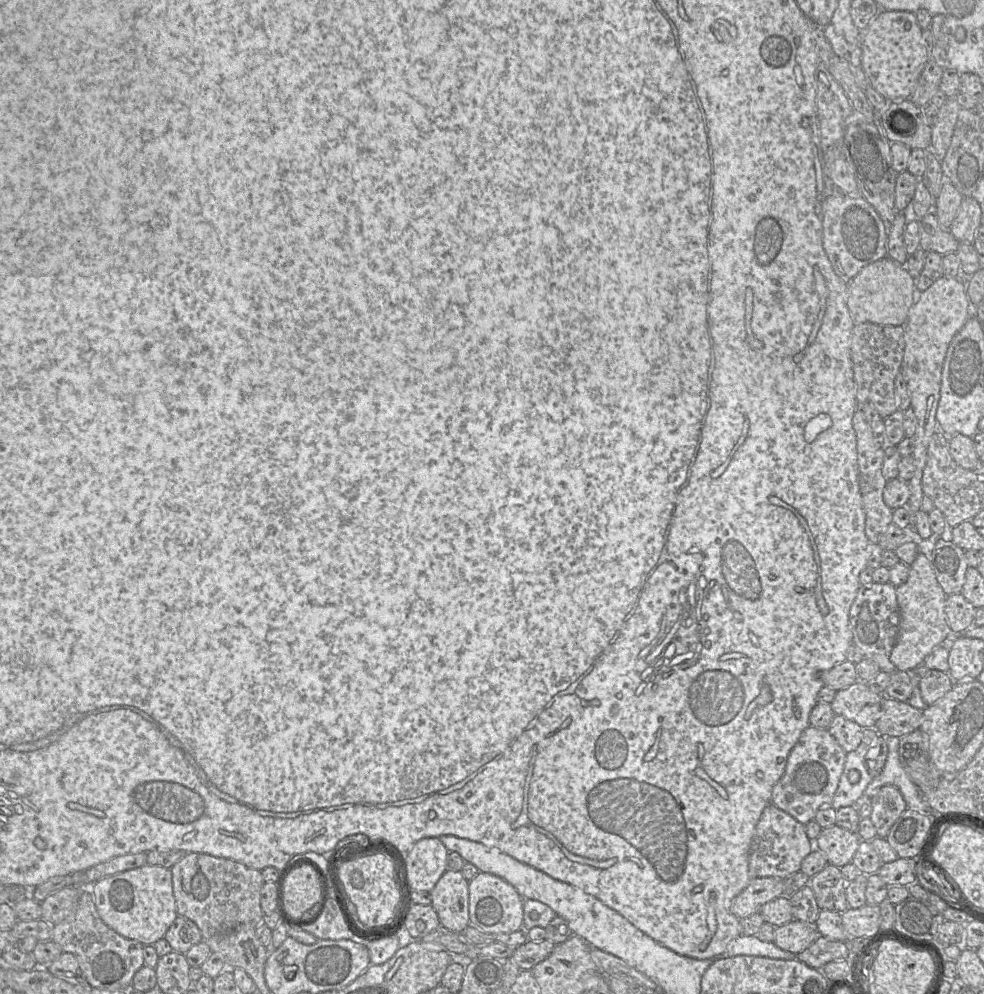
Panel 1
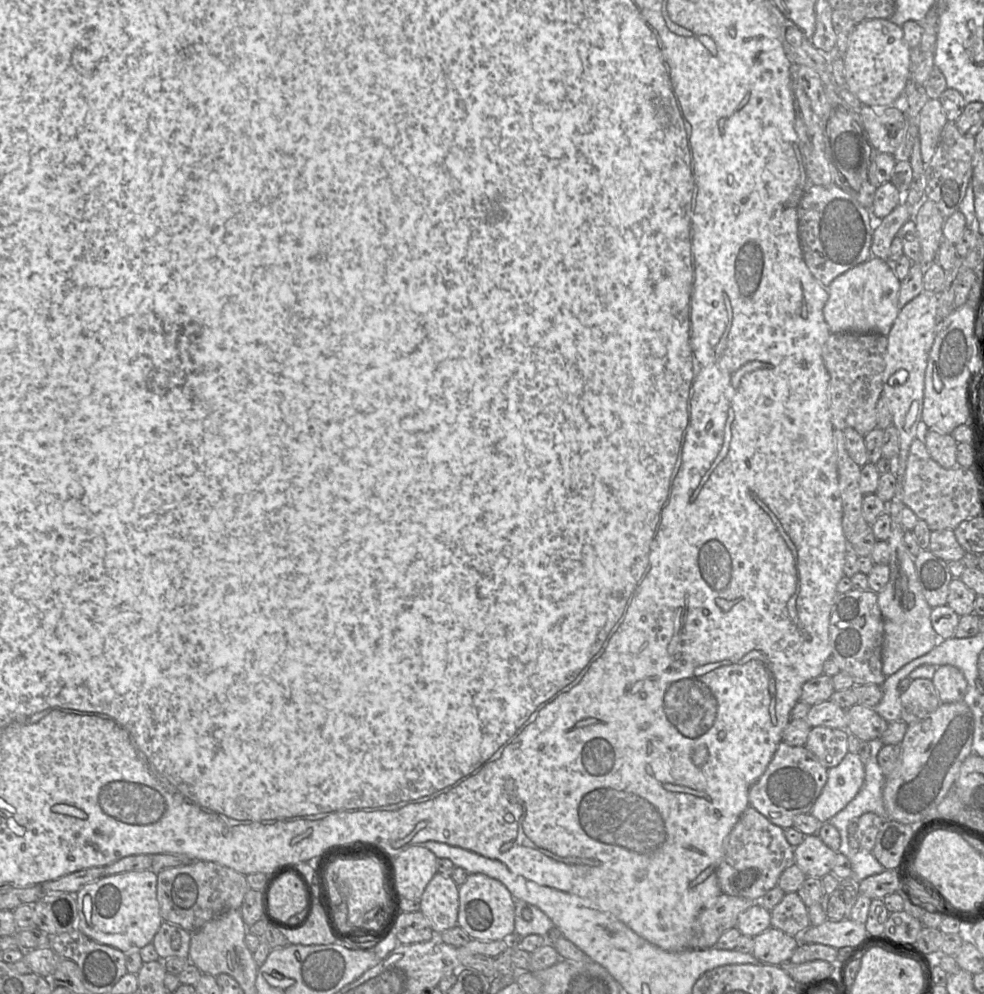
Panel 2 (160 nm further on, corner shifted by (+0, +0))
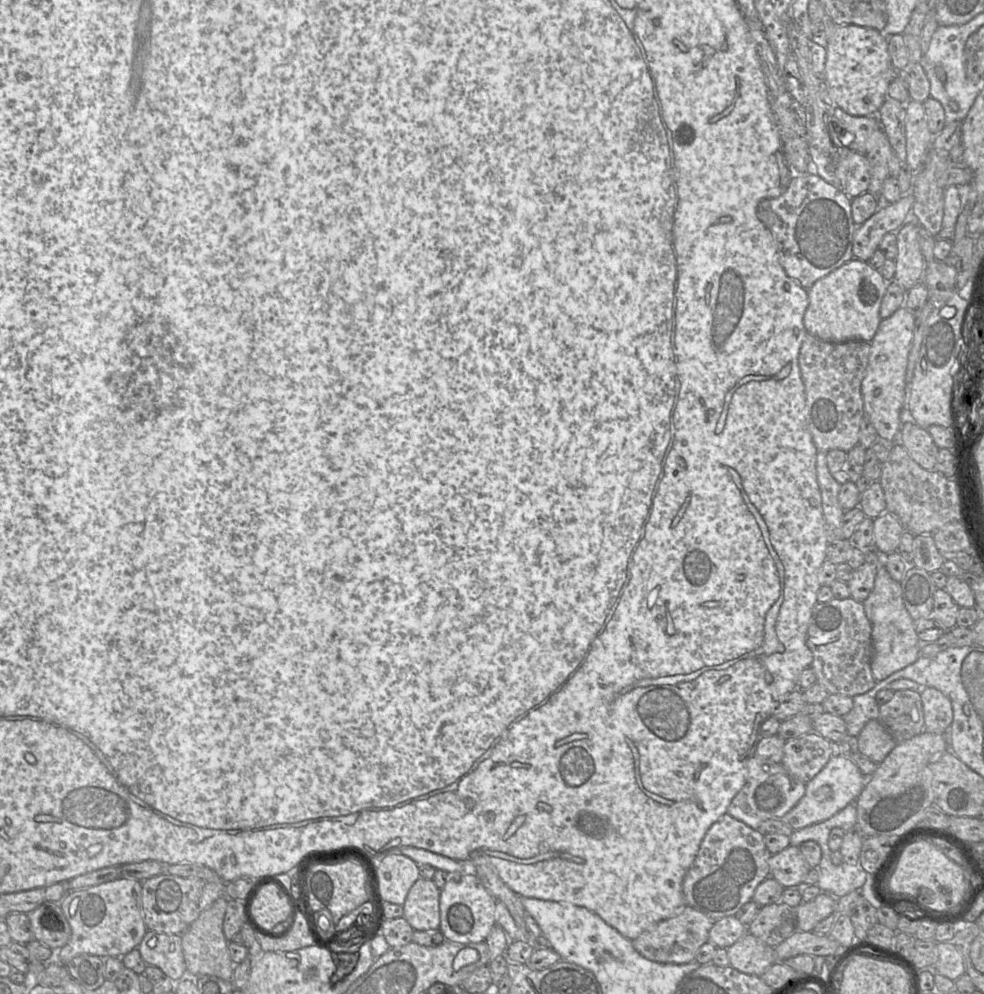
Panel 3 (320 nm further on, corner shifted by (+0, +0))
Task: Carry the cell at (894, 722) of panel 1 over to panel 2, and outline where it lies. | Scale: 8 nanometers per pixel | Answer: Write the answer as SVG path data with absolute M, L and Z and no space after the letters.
M855 704L847 709L846 714L846 730L861 741L879 739L888 726L888 722L871 707Z

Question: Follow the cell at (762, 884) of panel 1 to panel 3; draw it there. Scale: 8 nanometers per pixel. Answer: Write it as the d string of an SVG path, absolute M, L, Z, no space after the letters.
M685 906L679 913L659 922L632 939L635 950L648 960L659 963L684 964L695 959L698 949L708 942L714 922L696 909Z

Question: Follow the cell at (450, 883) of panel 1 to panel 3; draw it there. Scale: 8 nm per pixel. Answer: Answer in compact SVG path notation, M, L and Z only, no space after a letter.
M419 878L403 904L403 917L417 931L439 930L440 893L432 879Z

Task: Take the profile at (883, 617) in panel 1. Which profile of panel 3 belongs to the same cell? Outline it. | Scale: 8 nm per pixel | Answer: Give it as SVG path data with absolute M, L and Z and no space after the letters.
M849 597L816 603L806 628L806 644L812 653L811 667L816 682L830 695L854 697L871 690L876 680L872 675L872 626L864 605Z

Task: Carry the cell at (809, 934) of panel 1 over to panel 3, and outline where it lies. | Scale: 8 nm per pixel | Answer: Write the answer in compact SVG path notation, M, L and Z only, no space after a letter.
M747 933L727 948L729 965L751 975L762 975L776 962L774 947Z

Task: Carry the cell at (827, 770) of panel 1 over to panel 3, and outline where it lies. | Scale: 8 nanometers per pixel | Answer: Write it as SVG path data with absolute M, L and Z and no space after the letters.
M750 757L747 761L746 781L729 804L726 814L757 830L766 820L780 820L802 799L806 783L792 778L781 763Z

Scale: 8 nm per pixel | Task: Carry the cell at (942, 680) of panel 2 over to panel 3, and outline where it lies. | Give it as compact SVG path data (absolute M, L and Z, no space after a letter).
M926 687L920 695L924 712L924 731L946 734L953 720L950 699L932 687Z

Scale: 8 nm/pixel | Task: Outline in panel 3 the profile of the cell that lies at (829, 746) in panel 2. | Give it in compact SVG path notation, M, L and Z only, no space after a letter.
M816 732L789 739L780 763L792 778L808 783L832 757L832 744Z

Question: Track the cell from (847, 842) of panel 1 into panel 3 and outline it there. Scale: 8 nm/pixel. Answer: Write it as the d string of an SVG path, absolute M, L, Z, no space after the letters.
M789 846L769 859L769 877L784 888L802 883L810 869L799 846Z

